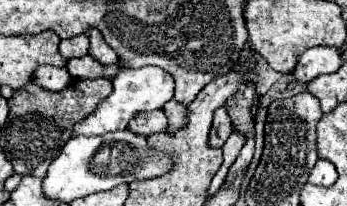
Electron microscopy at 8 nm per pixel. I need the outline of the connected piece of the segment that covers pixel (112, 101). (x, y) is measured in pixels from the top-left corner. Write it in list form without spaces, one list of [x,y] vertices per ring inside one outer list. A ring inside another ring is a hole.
[[[144,66],[138,70],[130,68],[120,68],[118,74],[112,80],[114,90],[110,98],[104,98],[92,114],[88,114],[84,120],[76,122],[72,128],[72,136],[100,136],[108,132],[118,132],[126,130],[128,122],[140,114],[140,112],[150,112],[162,108],[172,96],[174,96],[174,80],[170,74],[158,66]]]

